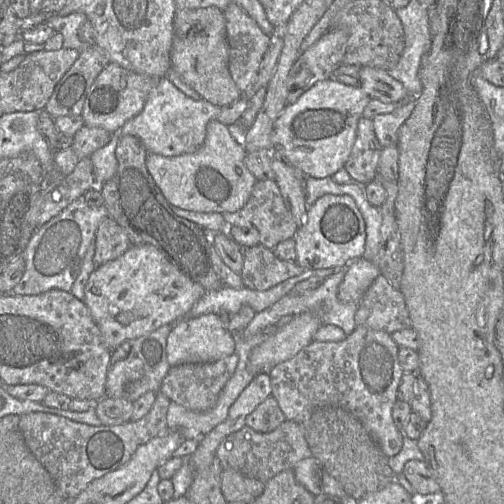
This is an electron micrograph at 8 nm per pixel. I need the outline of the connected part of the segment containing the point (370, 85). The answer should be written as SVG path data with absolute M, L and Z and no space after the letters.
M370 66L360 67L359 80L361 88L371 99L394 103L402 101L408 95L403 84L385 69Z

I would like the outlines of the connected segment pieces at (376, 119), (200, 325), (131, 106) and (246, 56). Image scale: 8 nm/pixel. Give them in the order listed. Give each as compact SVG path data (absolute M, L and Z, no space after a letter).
M415 100L403 103L390 113L376 115L372 118L374 131L383 146L397 145L399 129L415 107Z
M203 314L179 322L167 338L167 361L177 366L184 363L208 363L223 359L235 353L233 335L225 328L219 315Z
M109 62L93 82L86 97L82 110L84 124L105 129L110 133L118 133L128 120L142 111L150 91L159 79L127 70L116 63Z
M230 3L225 7L223 13L229 48L229 72L241 93L245 93L253 88L263 57L270 46L271 37L265 34L257 22L239 5Z

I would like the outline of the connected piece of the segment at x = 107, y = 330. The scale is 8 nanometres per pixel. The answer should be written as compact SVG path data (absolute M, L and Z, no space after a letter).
M131 245L118 258L96 266L85 286L84 302L112 353L123 342L146 335L190 311L207 292L180 271L154 245Z

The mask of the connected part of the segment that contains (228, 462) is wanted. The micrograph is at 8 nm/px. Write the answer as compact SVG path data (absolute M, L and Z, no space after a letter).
M285 420L276 429L260 433L245 425L220 443L216 456L223 469L237 471L266 483L280 472L293 469L297 462L312 456L300 423Z

